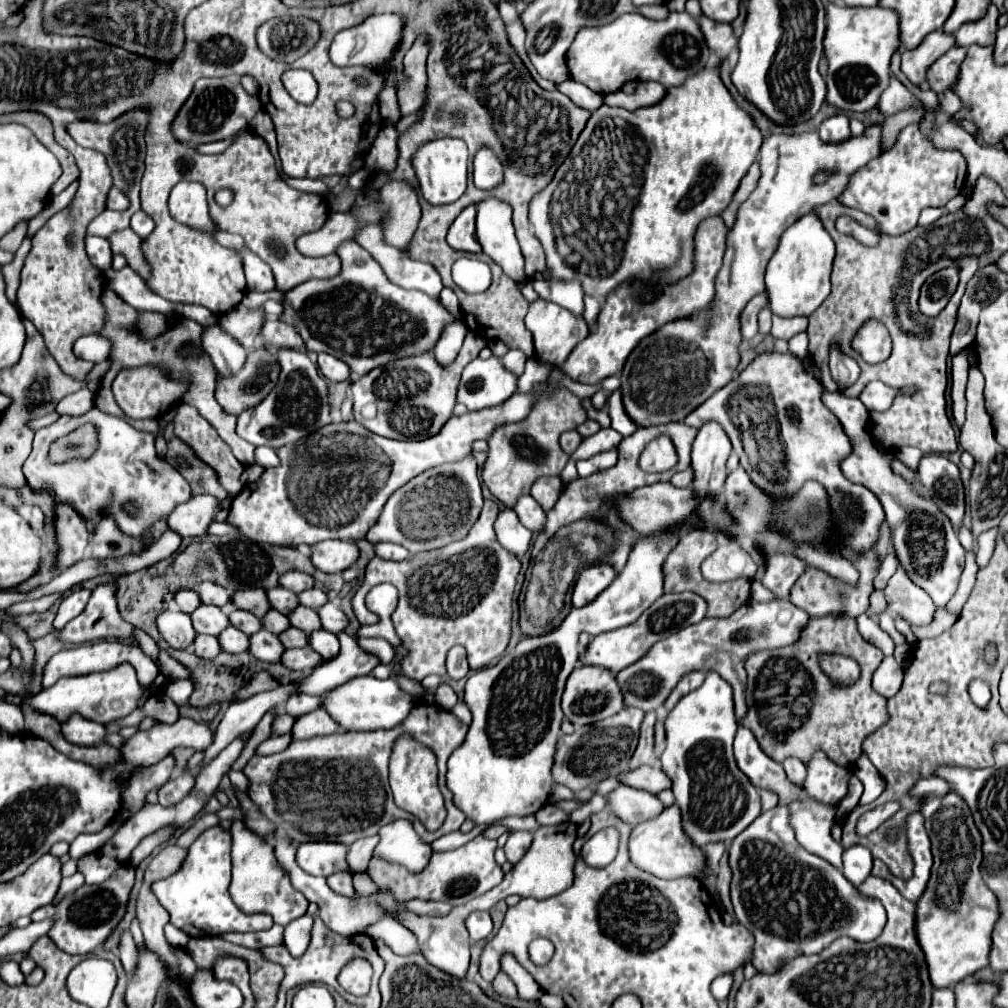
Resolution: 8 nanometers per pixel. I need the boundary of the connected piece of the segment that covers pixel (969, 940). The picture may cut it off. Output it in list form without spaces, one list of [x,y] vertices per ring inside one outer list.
[[[949,793],[943,799],[927,797],[923,803],[923,817],[935,863],[927,889],[917,903],[915,935],[925,953],[933,989],[943,989],[953,987],[989,965],[991,931],[999,919],[999,909],[997,897],[981,879],[981,835],[967,803],[957,793]]]

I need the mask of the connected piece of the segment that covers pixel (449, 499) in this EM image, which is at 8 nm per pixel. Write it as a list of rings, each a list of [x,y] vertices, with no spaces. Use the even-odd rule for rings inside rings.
[[[465,457],[455,463],[445,463],[427,469],[415,479],[411,479],[405,487],[397,489],[393,497],[389,497],[389,501],[385,503],[375,527],[371,527],[365,539],[369,543],[377,541],[399,543],[409,553],[431,551],[465,537],[473,527],[473,523],[477,521],[481,507],[483,507],[483,495],[477,475],[477,463],[473,457]],[[453,511],[455,515],[445,515]]]

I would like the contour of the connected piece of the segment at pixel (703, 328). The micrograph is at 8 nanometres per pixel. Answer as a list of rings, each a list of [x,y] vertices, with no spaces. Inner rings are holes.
[[[875,123],[867,127],[863,135],[851,135],[851,139],[845,139],[843,143],[823,143],[819,139],[819,133],[815,131],[799,133],[799,135],[775,133],[763,139],[763,145],[759,149],[759,167],[761,167],[759,185],[749,195],[749,199],[741,203],[735,225],[727,235],[727,249],[723,257],[723,267],[719,269],[715,279],[715,299],[711,303],[711,309],[659,327],[653,335],[641,339],[641,343],[635,347],[635,351],[631,351],[631,355],[625,361],[625,367],[621,371],[621,393],[623,393],[625,411],[633,423],[637,423],[639,427],[653,427],[659,423],[685,419],[693,409],[697,409],[703,401],[707,401],[717,389],[721,389],[731,381],[741,359],[739,347],[743,337],[741,337],[739,315],[743,307],[749,303],[749,299],[765,289],[765,267],[777,249],[781,233],[789,225],[793,225],[801,215],[837,199],[839,193],[847,187],[851,173],[855,173],[859,167],[867,165],[871,159],[881,155],[883,151],[881,145],[883,145],[883,123]],[[819,171],[827,173],[827,181],[821,185],[813,181]]]

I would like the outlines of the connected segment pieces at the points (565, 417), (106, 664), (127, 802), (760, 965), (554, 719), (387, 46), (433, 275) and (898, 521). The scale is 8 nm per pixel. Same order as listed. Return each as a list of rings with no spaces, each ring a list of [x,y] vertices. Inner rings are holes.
[[[541,383],[541,385],[533,387],[533,393],[535,391],[551,391],[551,395],[543,395],[543,399],[539,399],[539,403],[535,403],[535,407],[531,409],[531,415],[527,415],[527,419],[523,419],[519,423],[499,425],[487,439],[489,451],[487,451],[487,461],[485,461],[483,473],[481,473],[483,483],[507,507],[513,507],[517,497],[527,495],[529,487],[533,485],[533,481],[537,477],[561,475],[569,457],[559,447],[559,435],[563,431],[575,429],[579,423],[583,423],[587,419],[579,397],[575,397],[567,389],[555,387],[549,383]]]
[[[101,640],[96,643],[83,643],[76,645],[73,649],[67,649],[67,651],[59,651],[57,655],[51,657],[51,661],[45,665],[45,673],[43,673],[43,687],[49,687],[53,685],[59,677],[65,677],[65,675],[75,675],[75,671],[109,671],[109,669],[115,669],[115,665],[119,667],[121,663],[131,663],[133,669],[137,671],[137,677],[139,677],[139,683],[143,687],[143,695],[137,703],[137,709],[141,709],[147,699],[153,695],[151,693],[151,687],[153,687],[153,681],[157,677],[157,665],[155,661],[145,655],[137,645],[133,643],[121,643],[116,640]]]
[[[169,753],[159,763],[133,773],[131,781],[123,791],[123,813],[133,815],[135,811],[139,811],[145,805],[145,795],[169,781],[173,767],[175,767],[175,757],[173,753]]]
[[[787,805],[763,811],[729,847],[735,917],[755,937],[751,965],[761,973],[775,973],[781,959],[819,953],[843,935],[871,941],[885,927],[883,905],[861,895],[839,869],[805,851],[795,839],[789,817]]]
[[[697,509],[683,523],[663,529],[663,533],[639,537],[629,553],[627,565],[617,575],[617,579],[613,579],[613,583],[595,597],[595,603],[587,603],[587,607],[571,609],[571,613],[565,617],[565,621],[557,629],[541,637],[523,639],[499,663],[495,663],[493,667],[479,669],[475,671],[475,675],[467,679],[465,703],[471,709],[473,721],[469,725],[469,733],[465,741],[451,753],[447,761],[447,787],[453,793],[455,805],[465,813],[469,821],[473,821],[477,827],[489,827],[505,817],[535,815],[549,801],[551,787],[553,787],[551,767],[555,763],[559,725],[563,721],[561,693],[563,693],[569,673],[575,669],[575,663],[577,663],[577,635],[581,631],[599,635],[599,633],[613,631],[613,629],[619,629],[637,621],[639,615],[665,593],[663,591],[663,583],[665,583],[663,563],[669,557],[669,551],[675,549],[683,533],[689,533],[695,529],[705,529],[705,521]]]
[[[385,13],[385,15],[375,15],[365,19],[361,25],[345,29],[335,35],[333,43],[329,49],[330,60],[337,67],[349,67],[349,65],[361,65],[367,67],[383,77],[383,91],[379,95],[379,107],[381,107],[381,117],[389,123],[397,123],[399,119],[399,109],[397,109],[397,97],[395,97],[395,71],[391,67],[391,59],[395,57],[399,45],[403,39],[403,15],[399,13]]]
[[[377,225],[365,227],[357,235],[357,243],[375,257],[375,261],[383,267],[387,277],[393,283],[397,283],[399,287],[423,291],[431,295],[433,299],[439,297],[439,291],[443,289],[439,273],[433,267],[429,267],[427,263],[409,259],[407,255],[403,255],[401,249],[383,243],[381,229]]]
[[[867,431],[865,435],[857,433],[857,447],[847,459],[843,459],[841,471],[849,481],[865,485],[879,497],[885,509],[885,519],[893,533],[891,545],[897,551],[899,561],[907,569],[911,581],[923,587],[935,605],[947,605],[957,589],[957,581],[963,571],[965,549],[961,547],[947,515],[943,515],[943,511],[939,511],[939,507],[935,507],[931,499],[919,497],[911,485],[907,485],[899,475],[891,471],[889,463],[891,455],[885,449],[881,451],[879,447],[875,447]]]

